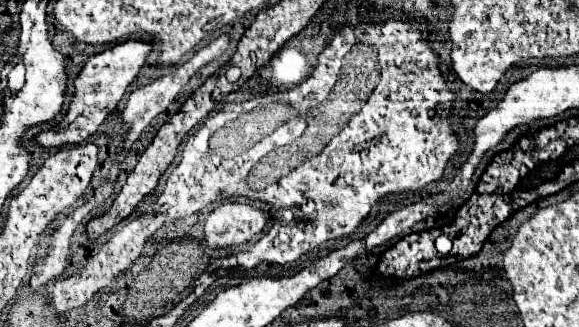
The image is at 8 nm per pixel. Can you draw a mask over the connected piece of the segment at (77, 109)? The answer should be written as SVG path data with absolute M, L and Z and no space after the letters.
M131 39L89 57L87 65L81 69L79 77L75 79L75 95L69 113L63 117L63 121L57 127L43 131L37 137L37 143L43 147L61 147L61 145L81 143L87 137L91 137L97 131L97 127L107 119L107 115L117 109L127 87L133 83L139 69L147 63L149 53L151 53L151 43Z

